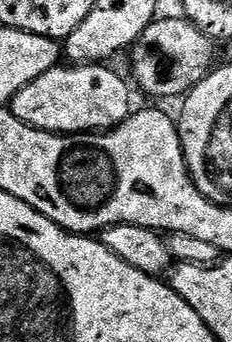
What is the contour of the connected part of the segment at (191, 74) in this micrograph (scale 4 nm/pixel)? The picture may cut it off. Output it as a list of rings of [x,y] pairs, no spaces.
[[[163,17],[155,18],[154,22],[150,23],[148,25],[148,29],[144,29],[144,33],[141,35],[140,38],[138,38],[138,42],[135,43],[132,48],[132,56],[134,55],[134,79],[135,79],[135,80],[133,79],[133,82],[136,84],[136,87],[137,87],[136,82],[138,82],[138,87],[140,90],[147,91],[148,94],[155,95],[155,97],[158,99],[174,99],[174,98],[176,98],[175,100],[177,100],[179,97],[185,96],[196,85],[200,85],[200,81],[204,81],[206,79],[207,75],[210,74],[212,68],[215,66],[215,63],[216,63],[216,60],[214,60],[214,47],[216,47],[216,43],[215,43],[215,40],[211,39],[209,35],[206,35],[205,33],[203,33],[203,31],[201,31],[200,28],[197,27],[196,24],[190,22],[190,20],[185,17],[177,17],[178,19],[162,19],[162,18]]]

